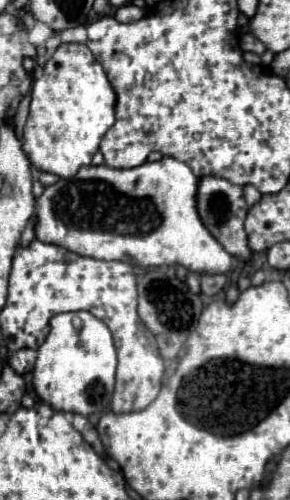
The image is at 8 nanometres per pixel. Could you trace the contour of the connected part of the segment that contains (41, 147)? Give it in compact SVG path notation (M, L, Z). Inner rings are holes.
M61 44L51 60L43 68L43 76L33 80L31 86L31 110L23 130L23 150L33 166L43 172L57 174L59 178L71 178L81 166L91 164L91 156L99 151L101 138L115 124L117 94L111 86L105 70L95 60L85 44Z

